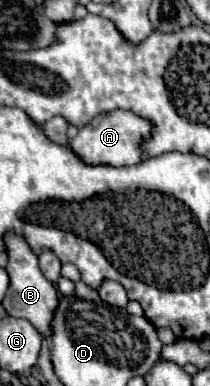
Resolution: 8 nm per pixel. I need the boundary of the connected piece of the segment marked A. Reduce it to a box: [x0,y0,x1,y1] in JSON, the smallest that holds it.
[69,110,153,166]

